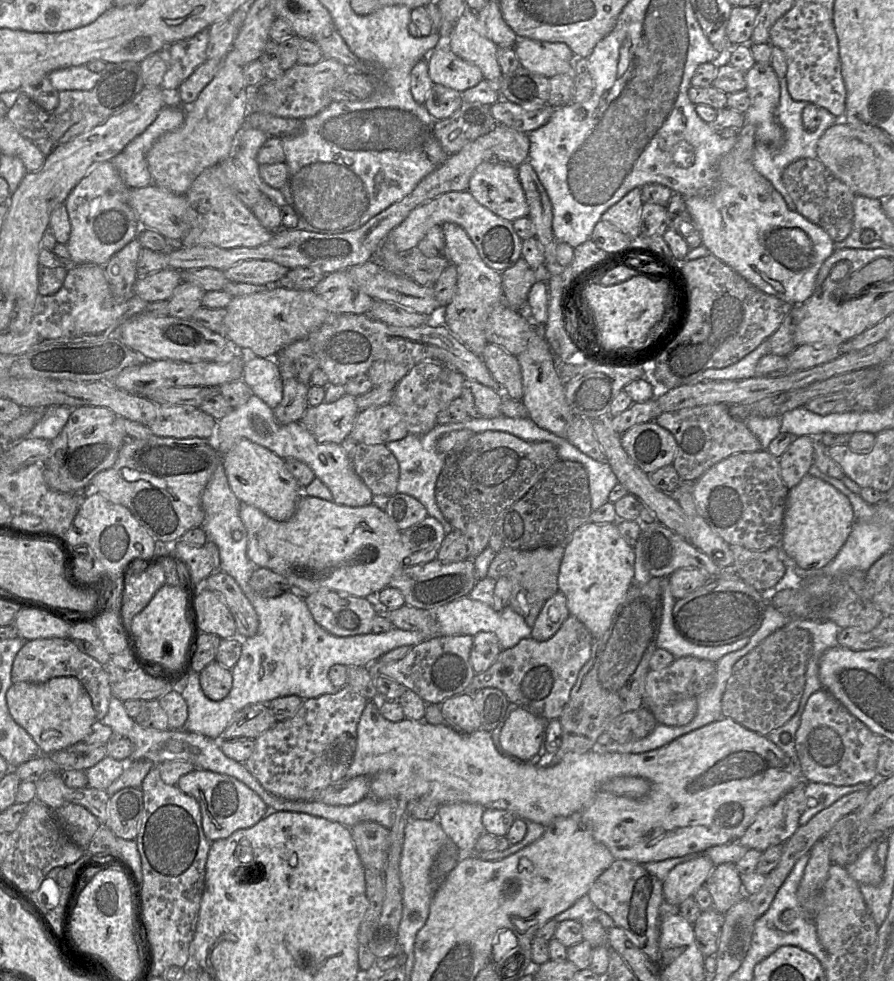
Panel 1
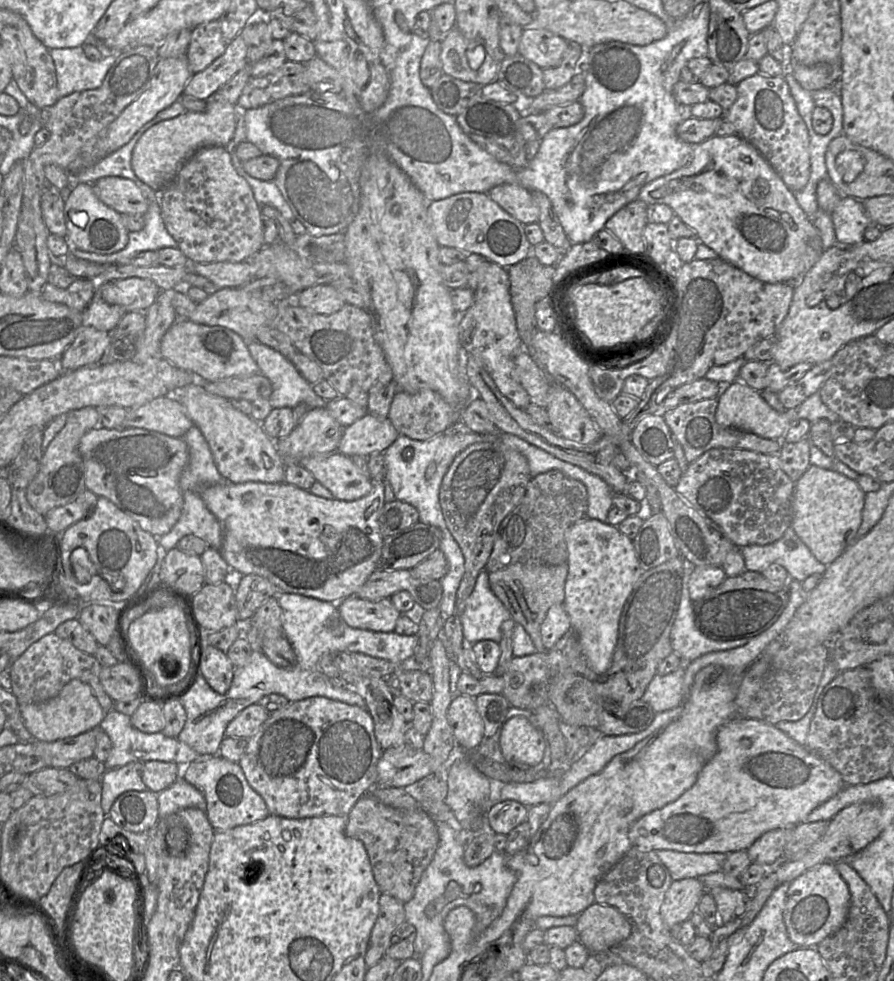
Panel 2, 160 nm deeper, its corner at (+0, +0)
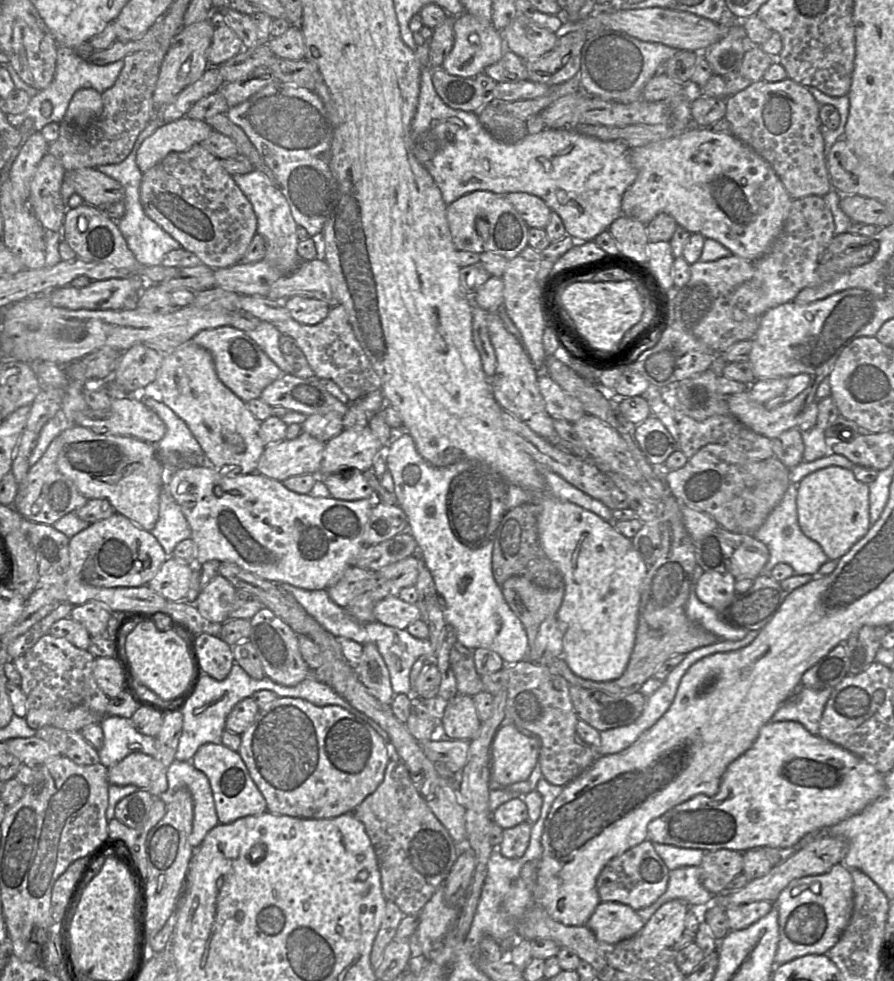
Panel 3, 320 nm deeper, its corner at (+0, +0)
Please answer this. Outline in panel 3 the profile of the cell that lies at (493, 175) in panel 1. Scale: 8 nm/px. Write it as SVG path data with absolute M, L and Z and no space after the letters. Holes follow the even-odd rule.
M525 192L503 195L514 206L529 228L544 229L546 227L551 209L541 198Z

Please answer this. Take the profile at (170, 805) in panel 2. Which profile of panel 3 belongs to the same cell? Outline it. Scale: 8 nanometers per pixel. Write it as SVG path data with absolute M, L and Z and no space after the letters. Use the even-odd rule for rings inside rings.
M174 760L171 765L167 769L167 782L168 782L168 789L167 791L162 794L160 797L155 798L161 798L165 804L169 803L169 798L180 788L187 788L190 792L193 800L193 824L192 824L192 832L189 836L189 843L194 848L197 849L200 844L202 843L203 839L205 838L206 834L213 829L215 826L219 824L219 820L216 814L215 810L215 804L213 799L213 794L211 790L211 786L209 783L208 778L204 773L197 770L191 762L189 761L177 761Z

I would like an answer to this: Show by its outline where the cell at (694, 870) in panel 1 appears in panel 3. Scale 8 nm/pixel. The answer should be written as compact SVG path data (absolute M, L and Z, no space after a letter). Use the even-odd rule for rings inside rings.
M674 899L664 903L637 934L651 947L672 948L685 932L685 918L690 906Z

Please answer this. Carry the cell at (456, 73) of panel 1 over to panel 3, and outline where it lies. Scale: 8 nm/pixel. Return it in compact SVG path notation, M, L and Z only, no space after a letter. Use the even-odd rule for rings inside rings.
M464 13L454 17L453 29L454 45L442 64L450 75L470 78L482 74L485 68L497 63L506 50L502 34L494 28L492 22Z

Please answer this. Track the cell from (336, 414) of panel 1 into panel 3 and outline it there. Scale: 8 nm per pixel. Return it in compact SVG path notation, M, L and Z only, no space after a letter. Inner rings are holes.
M302 432L295 439L284 439L266 446L259 458L256 472L281 482L293 476L317 476L324 449L325 443Z

